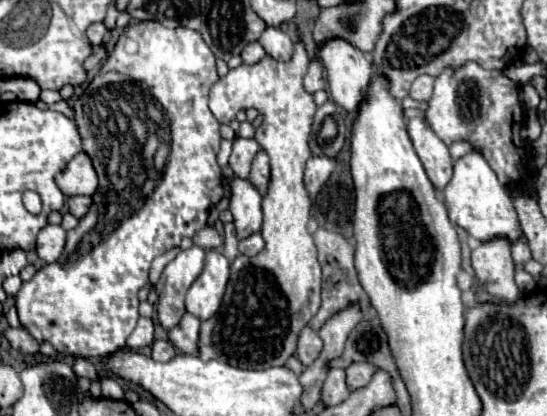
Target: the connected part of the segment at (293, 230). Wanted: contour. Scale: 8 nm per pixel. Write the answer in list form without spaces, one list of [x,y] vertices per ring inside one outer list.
[[[296,44],[294,46],[294,56],[290,62],[278,62],[278,60],[272,60],[272,56],[266,56],[264,60],[260,60],[260,64],[254,64],[254,66],[238,66],[234,70],[230,70],[224,78],[220,78],[212,90],[210,90],[210,110],[214,114],[214,118],[220,122],[220,124],[230,124],[234,118],[236,118],[236,112],[238,110],[244,110],[244,108],[256,108],[262,116],[264,116],[264,122],[260,124],[258,128],[258,144],[264,148],[264,152],[270,156],[270,168],[272,168],[272,174],[270,174],[270,186],[268,186],[268,192],[264,196],[264,202],[262,202],[262,212],[264,212],[264,222],[262,222],[262,238],[266,242],[264,250],[260,254],[256,254],[254,258],[248,258],[244,254],[238,254],[236,260],[232,262],[232,274],[230,274],[230,282],[228,282],[228,288],[226,288],[226,294],[224,294],[224,300],[222,300],[222,306],[220,306],[220,312],[216,312],[216,316],[212,316],[212,320],[204,320],[202,322],[202,328],[200,328],[200,358],[202,360],[220,360],[220,362],[226,362],[226,364],[232,364],[236,366],[238,362],[238,368],[244,368],[244,370],[266,370],[266,368],[272,368],[272,366],[284,366],[286,360],[296,352],[296,340],[298,340],[298,334],[300,330],[314,318],[314,314],[318,312],[320,308],[320,288],[322,288],[322,270],[320,270],[320,264],[318,264],[318,258],[316,258],[316,246],[314,246],[314,240],[312,236],[308,234],[308,220],[310,220],[310,198],[308,198],[308,192],[304,188],[304,166],[308,162],[308,158],[312,156],[310,150],[308,150],[308,134],[310,134],[310,128],[312,128],[312,118],[314,118],[314,112],[316,112],[316,104],[314,104],[314,98],[312,94],[304,92],[304,86],[302,86],[302,78],[306,74],[306,68],[308,68],[308,56],[306,56],[306,50],[302,44]]]

